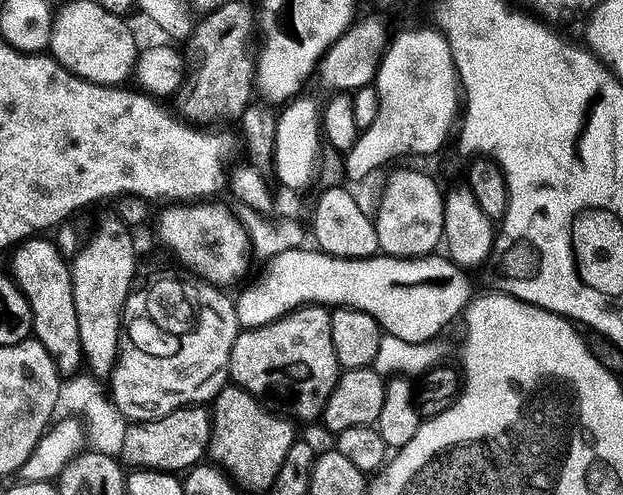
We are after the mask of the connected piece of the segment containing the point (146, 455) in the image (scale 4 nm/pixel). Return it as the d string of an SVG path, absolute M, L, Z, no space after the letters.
M209 407L181 408L168 418L143 424L131 423L120 460L127 469L185 474L207 459L214 422Z

